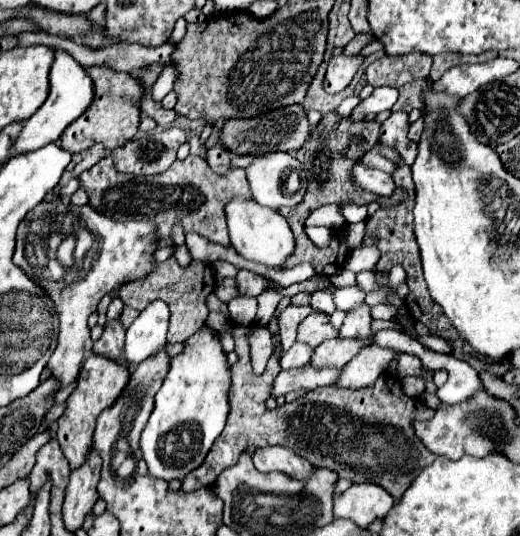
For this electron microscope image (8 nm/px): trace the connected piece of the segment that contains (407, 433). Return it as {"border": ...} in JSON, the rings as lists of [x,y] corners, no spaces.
{"border":[[[229,321],[227,329],[233,333],[235,353],[239,355],[237,365],[231,367],[231,413],[221,437],[217,437],[217,441],[213,443],[209,457],[205,457],[203,465],[183,479],[185,491],[213,485],[219,473],[235,465],[239,455],[251,445],[289,447],[315,467],[327,467],[339,473],[339,477],[351,479],[353,483],[377,483],[387,489],[393,499],[399,499],[403,491],[413,483],[413,479],[435,461],[437,455],[427,451],[413,431],[413,421],[431,419],[433,409],[429,409],[421,399],[413,397],[411,401],[401,391],[401,381],[397,379],[395,383],[393,375],[381,375],[373,385],[361,389],[345,389],[333,385],[309,391],[293,405],[277,407],[275,411],[265,411],[261,415],[261,399],[253,393],[255,373],[249,357],[247,327]]]}

